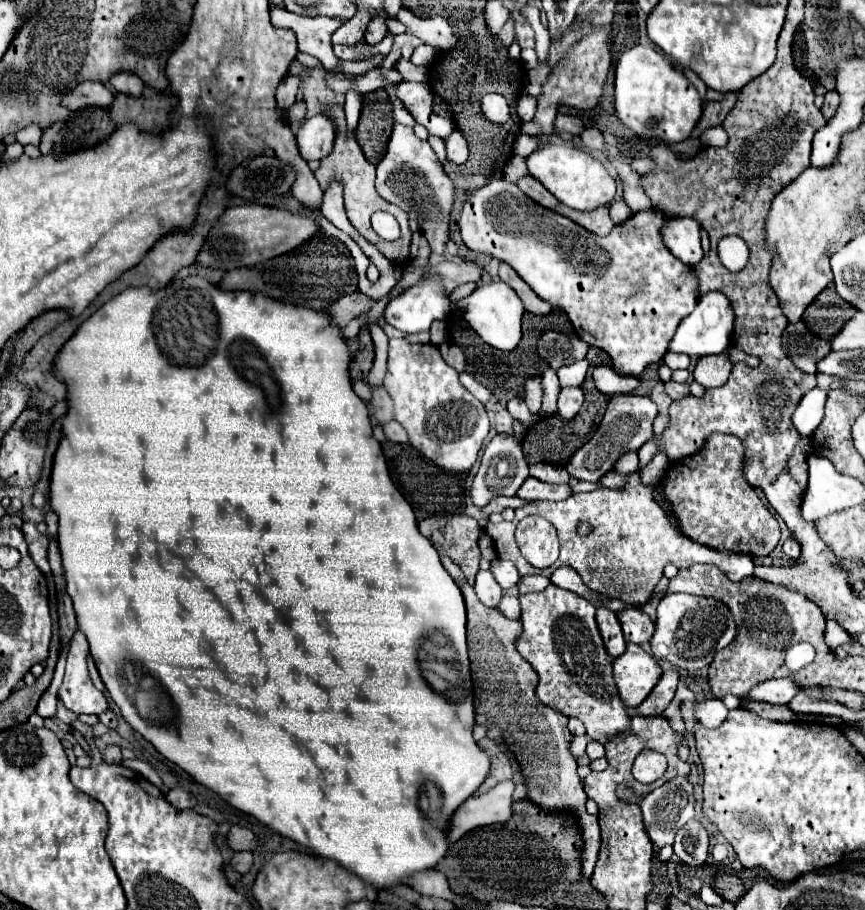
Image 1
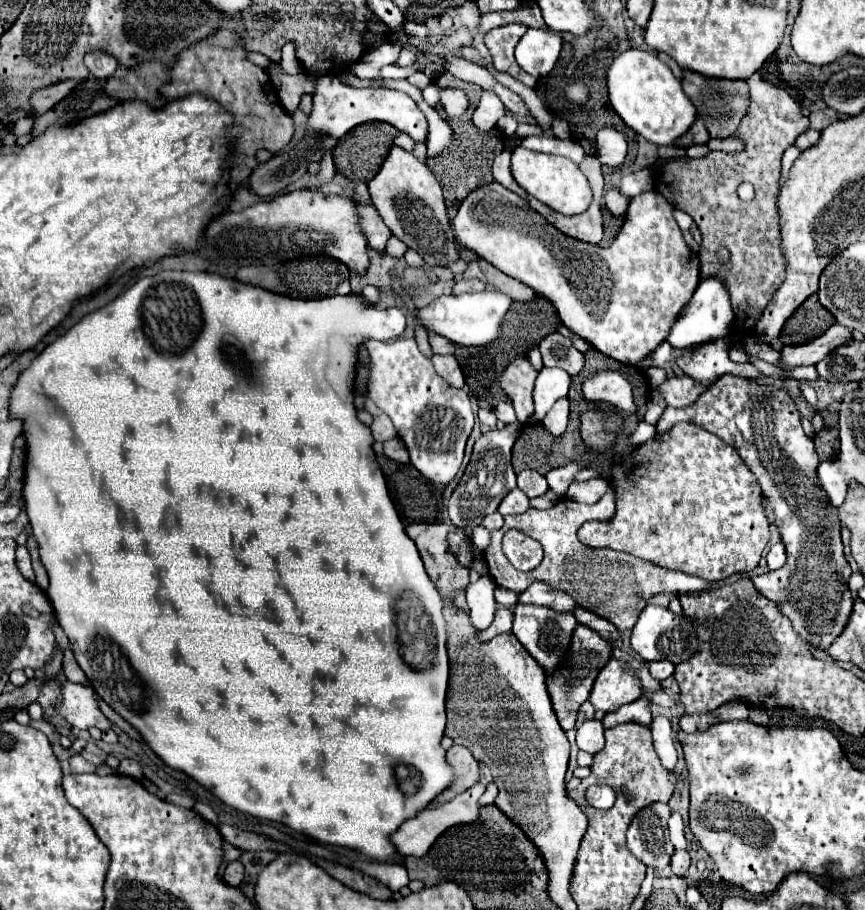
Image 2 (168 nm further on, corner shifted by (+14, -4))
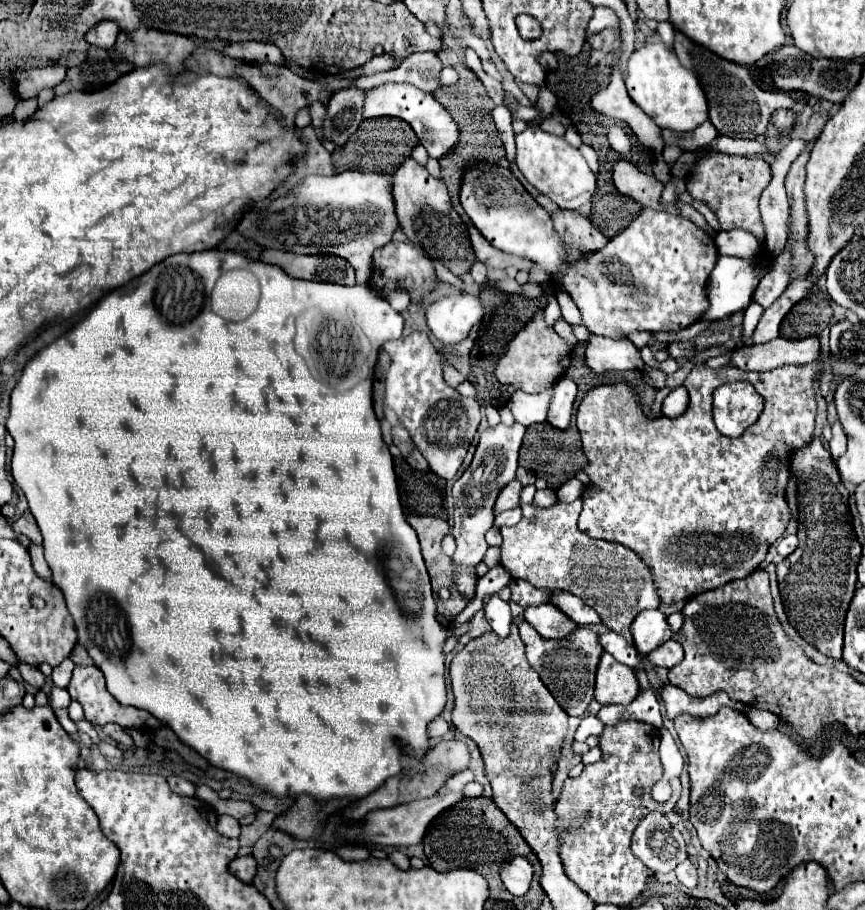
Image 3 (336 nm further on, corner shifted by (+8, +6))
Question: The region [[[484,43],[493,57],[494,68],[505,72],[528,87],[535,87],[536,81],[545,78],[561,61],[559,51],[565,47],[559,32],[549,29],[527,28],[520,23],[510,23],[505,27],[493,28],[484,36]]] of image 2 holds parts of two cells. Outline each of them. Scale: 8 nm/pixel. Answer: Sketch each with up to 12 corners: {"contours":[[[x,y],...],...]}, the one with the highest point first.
{"contours":[[[520,23],[493,28],[484,43],[494,68],[528,87],[536,79],[518,66],[514,50],[528,30]],[[528,28],[518,66],[537,81],[554,70],[565,45],[553,28]]]}

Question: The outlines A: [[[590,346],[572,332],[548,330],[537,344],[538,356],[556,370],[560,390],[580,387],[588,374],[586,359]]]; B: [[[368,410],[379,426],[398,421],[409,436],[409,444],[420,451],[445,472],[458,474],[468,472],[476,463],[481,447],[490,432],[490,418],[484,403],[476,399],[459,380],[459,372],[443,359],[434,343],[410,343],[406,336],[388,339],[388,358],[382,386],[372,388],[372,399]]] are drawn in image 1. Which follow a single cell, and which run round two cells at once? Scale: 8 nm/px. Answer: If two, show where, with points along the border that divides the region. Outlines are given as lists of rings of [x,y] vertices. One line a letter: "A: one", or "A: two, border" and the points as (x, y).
A: two, border (585, 358), (564, 364), (556, 370)
B: two, border (382, 385), (392, 401), (395, 419)

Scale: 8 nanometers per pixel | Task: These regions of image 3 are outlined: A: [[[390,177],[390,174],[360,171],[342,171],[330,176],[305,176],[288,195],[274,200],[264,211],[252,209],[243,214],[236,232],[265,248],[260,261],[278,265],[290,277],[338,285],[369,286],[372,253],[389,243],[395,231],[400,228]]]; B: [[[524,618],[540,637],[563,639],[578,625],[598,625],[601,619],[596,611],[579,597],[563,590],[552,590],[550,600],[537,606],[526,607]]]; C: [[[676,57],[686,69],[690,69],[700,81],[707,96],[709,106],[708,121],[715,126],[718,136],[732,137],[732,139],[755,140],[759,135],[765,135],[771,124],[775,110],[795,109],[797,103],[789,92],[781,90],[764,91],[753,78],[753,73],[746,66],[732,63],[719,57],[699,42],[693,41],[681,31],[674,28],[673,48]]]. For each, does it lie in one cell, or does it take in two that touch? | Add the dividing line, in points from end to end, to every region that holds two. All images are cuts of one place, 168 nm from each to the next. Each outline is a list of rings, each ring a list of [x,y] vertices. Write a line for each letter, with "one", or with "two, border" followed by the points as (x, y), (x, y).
A: two, border (265, 250), (278, 248), (298, 254), (341, 256), (352, 266), (356, 283)
B: two, border (547, 602), (550, 602), (566, 614), (577, 625)
C: one

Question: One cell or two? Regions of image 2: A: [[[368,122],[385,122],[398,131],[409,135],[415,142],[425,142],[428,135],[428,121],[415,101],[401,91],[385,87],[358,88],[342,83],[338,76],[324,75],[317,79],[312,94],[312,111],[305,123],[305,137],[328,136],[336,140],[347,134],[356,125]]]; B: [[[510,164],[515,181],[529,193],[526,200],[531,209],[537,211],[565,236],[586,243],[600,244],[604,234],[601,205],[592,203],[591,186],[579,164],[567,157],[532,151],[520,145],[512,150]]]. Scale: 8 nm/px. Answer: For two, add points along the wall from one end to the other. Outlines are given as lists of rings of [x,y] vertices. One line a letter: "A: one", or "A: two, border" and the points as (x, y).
A: one
B: two, border (529, 196), (532, 195), (546, 206), (565, 215), (582, 212), (591, 202)

